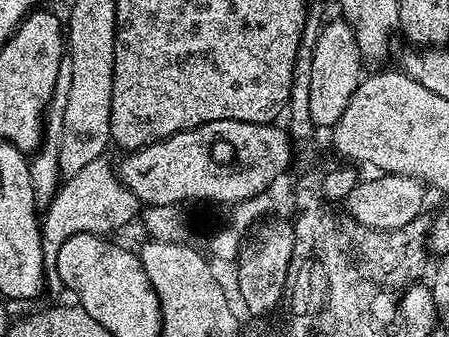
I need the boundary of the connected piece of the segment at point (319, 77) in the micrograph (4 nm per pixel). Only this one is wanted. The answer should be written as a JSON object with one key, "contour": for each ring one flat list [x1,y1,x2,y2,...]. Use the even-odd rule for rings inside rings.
{"contour":[[342,18,328,19,313,48,313,70,310,75,309,111,316,129,334,129,341,114,345,114,345,106,349,106,349,98,353,98,359,81,365,75,363,67,365,61,359,52,354,30]]}

